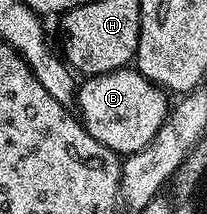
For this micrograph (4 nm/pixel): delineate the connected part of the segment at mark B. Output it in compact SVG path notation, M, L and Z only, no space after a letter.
M127 66L99 76L87 76L77 85L76 115L88 134L96 138L108 150L125 158L136 150L144 150L152 138L156 138L156 130L164 126L166 114L172 104L167 93L153 84L137 67Z

